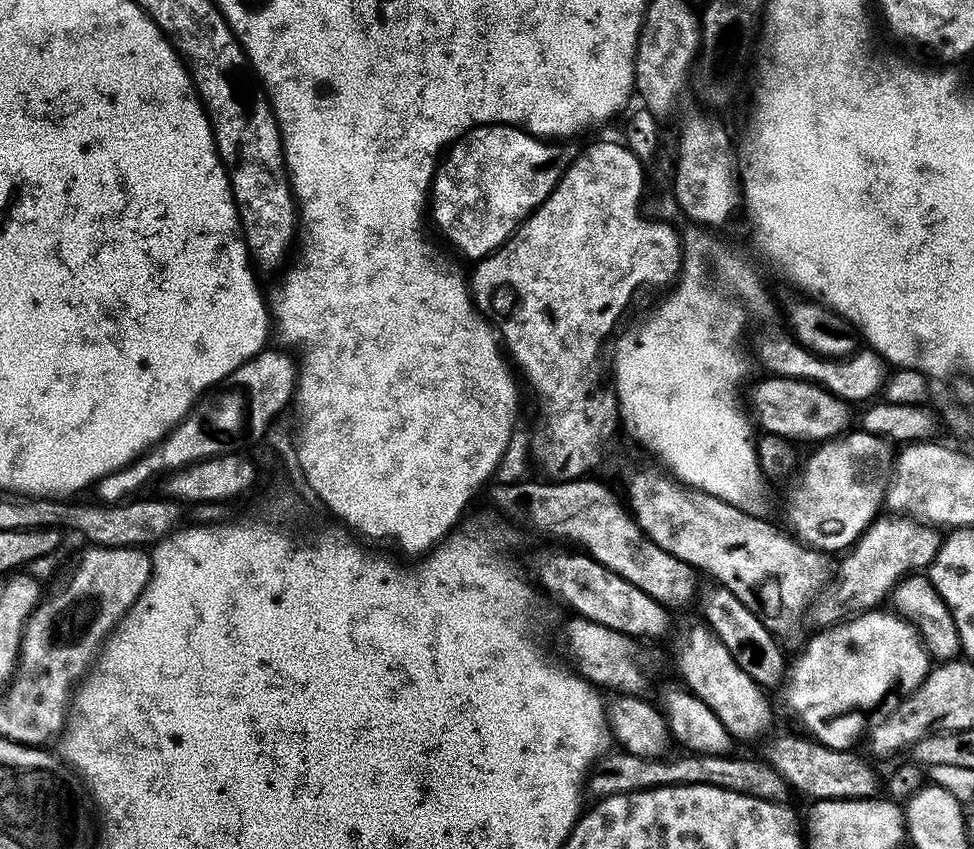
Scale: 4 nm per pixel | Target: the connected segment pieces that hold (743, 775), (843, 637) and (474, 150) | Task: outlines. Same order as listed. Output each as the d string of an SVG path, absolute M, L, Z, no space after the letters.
M612 754L599 765L598 771L591 777L590 792L607 798L609 796L627 796L629 792L646 792L650 788L670 788L678 784L705 784L715 788L725 788L743 796L757 796L771 804L789 803L790 789L771 767L759 768L752 760L732 760L727 757L710 757L683 754L677 760L643 760L627 754Z
M877 610L871 614L857 616L845 623L837 624L835 628L821 631L814 640L808 644L808 649L801 654L797 660L791 665L790 671L786 677L786 689L788 688L788 708L792 712L796 712L798 719L804 723L804 728L809 737L815 743L821 744L823 748L829 748L835 752L846 752L855 749L855 744L862 741L869 735L870 725L873 723L871 712L876 712L891 696L903 697L905 694L911 694L918 691L923 686L924 680L930 673L930 653L922 643L921 637L918 635L917 629L913 625L905 622L899 615L891 614L886 616L882 610Z
M516 126L478 128L463 142L457 143L439 165L430 193L430 208L436 211L436 224L441 234L452 240L453 246L471 262L486 260L499 252L559 186L570 160L556 148L559 147Z

